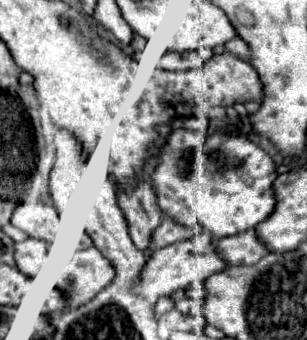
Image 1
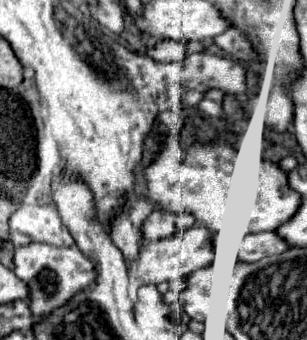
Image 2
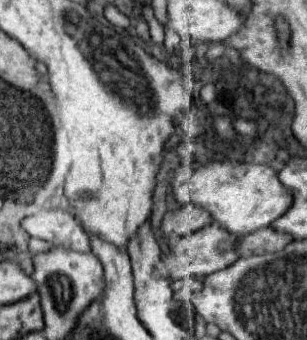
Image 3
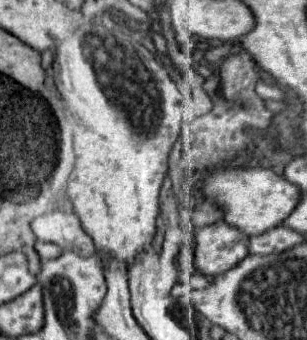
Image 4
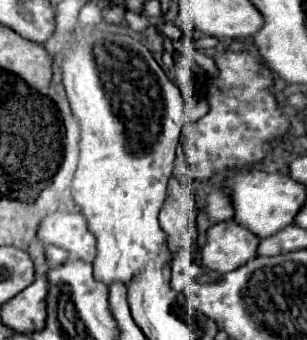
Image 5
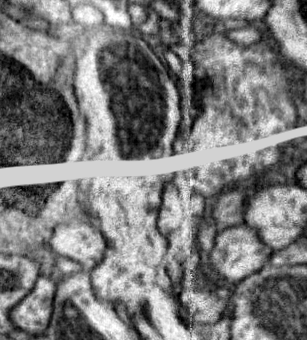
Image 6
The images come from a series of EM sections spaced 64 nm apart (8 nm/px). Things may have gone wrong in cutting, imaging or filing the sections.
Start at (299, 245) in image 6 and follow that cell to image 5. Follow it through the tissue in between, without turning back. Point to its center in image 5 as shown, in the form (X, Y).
(292, 238)

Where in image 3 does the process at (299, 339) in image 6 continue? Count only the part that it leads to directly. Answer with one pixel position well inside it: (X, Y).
(280, 305)

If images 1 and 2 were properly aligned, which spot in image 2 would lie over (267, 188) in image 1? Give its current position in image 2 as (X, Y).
(278, 189)

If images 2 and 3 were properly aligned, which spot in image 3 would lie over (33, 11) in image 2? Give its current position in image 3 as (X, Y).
(40, 12)

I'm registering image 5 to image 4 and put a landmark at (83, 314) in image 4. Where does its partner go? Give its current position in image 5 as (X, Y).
(83, 314)

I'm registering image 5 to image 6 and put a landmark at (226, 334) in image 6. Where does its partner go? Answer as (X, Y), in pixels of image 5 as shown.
(225, 324)

